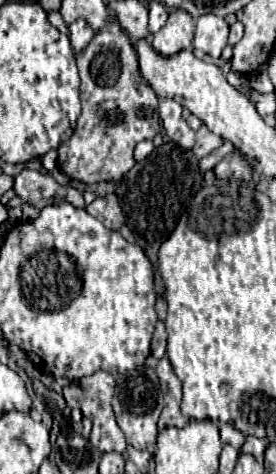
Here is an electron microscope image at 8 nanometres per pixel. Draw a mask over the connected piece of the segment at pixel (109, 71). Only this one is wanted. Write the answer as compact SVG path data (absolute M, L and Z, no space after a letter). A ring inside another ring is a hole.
M113 17L77 55L77 67L81 77L81 115L71 139L59 145L57 167L67 177L87 185L117 181L133 167L135 145L143 139L153 139L160 132L157 97L143 85L135 47Z

